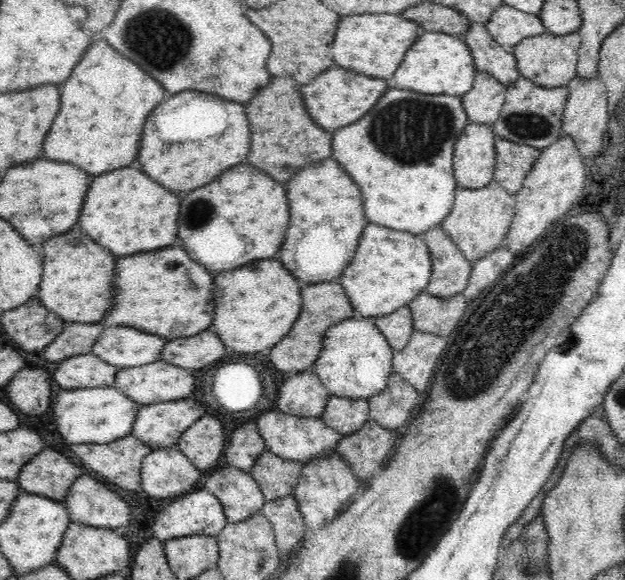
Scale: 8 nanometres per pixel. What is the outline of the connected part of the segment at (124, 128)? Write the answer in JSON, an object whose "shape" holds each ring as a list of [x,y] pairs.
{"shape":[[[98,37],[61,87],[61,111],[45,139],[43,155],[51,161],[73,163],[93,175],[127,167],[137,159],[149,111],[163,97],[165,89],[153,77]]]}

